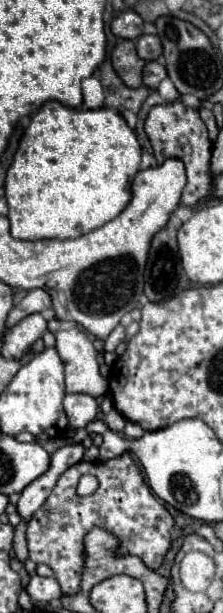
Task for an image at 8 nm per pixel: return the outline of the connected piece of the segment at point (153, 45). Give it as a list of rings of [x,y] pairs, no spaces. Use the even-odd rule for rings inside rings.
[[[141,35],[135,41],[135,45],[137,45],[137,55],[141,55],[141,59],[145,59],[145,61],[159,59],[163,53],[163,47],[161,47],[161,41],[157,35]]]

